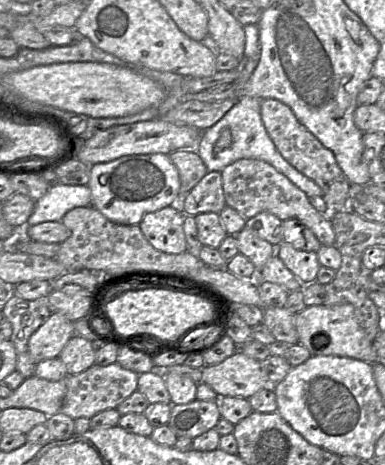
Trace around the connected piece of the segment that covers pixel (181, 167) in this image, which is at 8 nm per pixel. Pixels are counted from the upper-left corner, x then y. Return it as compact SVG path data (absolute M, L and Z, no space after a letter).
M179 149L169 156L179 173L181 199L208 173L208 170L195 149Z

